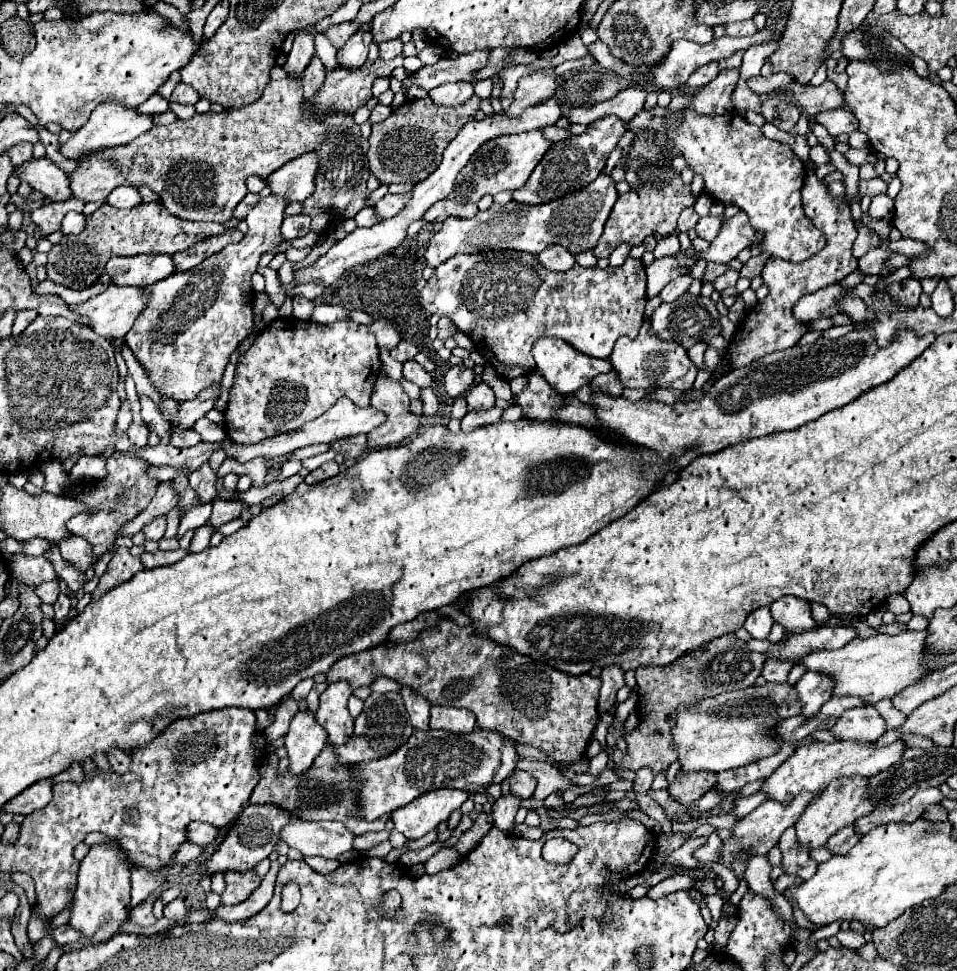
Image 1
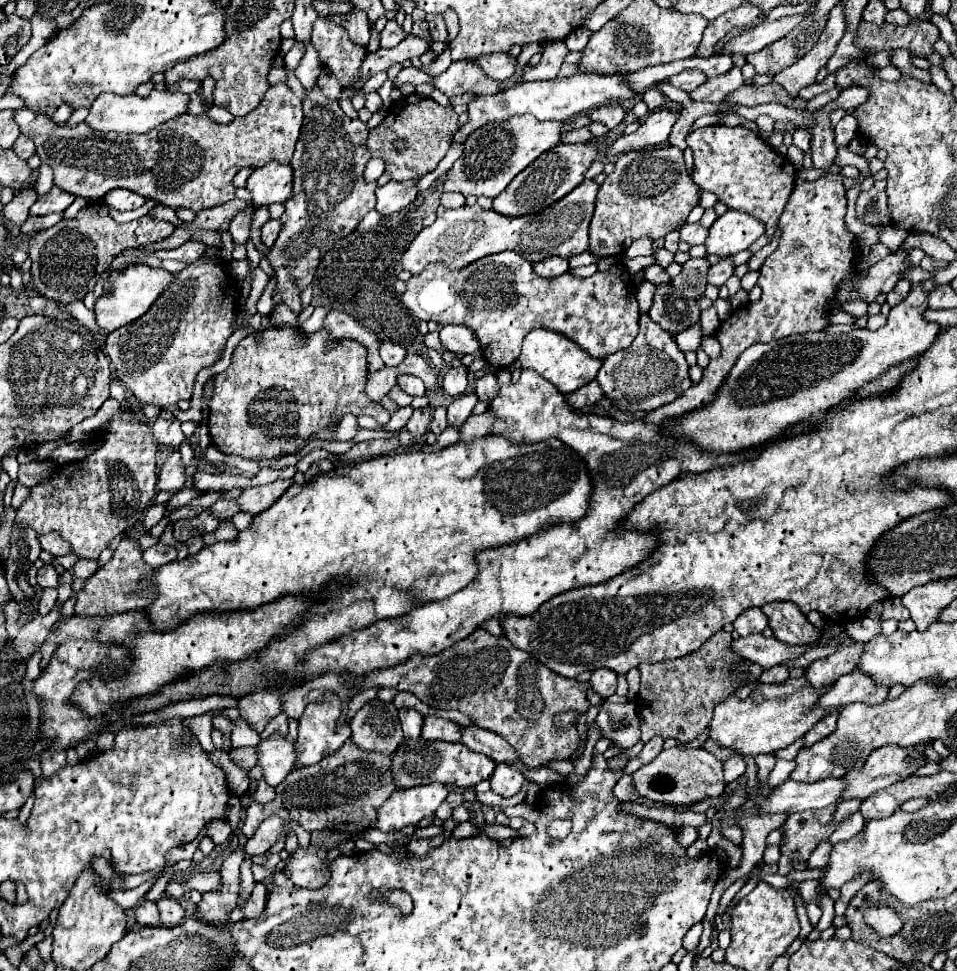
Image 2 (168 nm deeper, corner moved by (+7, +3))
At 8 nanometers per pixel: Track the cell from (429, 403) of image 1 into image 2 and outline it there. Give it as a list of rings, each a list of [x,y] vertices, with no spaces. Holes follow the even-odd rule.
[[[430,408],[414,410],[412,418],[410,418],[410,420],[408,420],[408,424],[406,424],[406,430],[412,434],[412,438],[414,438],[414,440],[420,440],[420,436],[428,432],[430,420],[432,420],[432,410],[430,410]]]

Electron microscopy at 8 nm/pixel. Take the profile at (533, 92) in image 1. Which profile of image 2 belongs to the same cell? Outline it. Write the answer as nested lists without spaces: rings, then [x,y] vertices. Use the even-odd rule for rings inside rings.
[[[564,40],[548,42],[544,46],[540,64],[536,64],[534,68],[528,68],[524,72],[524,76],[522,76],[522,80],[524,82],[532,82],[532,80],[552,80],[552,78],[556,78],[566,54],[568,54],[568,48],[566,48]]]

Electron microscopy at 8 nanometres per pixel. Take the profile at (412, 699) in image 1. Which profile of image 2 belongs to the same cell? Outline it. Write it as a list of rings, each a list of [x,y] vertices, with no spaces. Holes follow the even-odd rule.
[[[402,708],[400,710],[400,724],[402,724],[402,730],[404,730],[404,738],[406,740],[418,740],[420,738],[422,720],[424,720],[424,716],[418,714],[412,708],[408,708],[408,710]]]

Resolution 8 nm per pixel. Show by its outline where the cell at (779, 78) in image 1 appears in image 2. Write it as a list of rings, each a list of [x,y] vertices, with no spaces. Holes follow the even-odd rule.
[[[732,68],[730,72],[706,80],[702,86],[690,92],[690,98],[694,102],[722,102],[728,92],[734,92],[744,84],[744,78],[740,74],[740,68]]]

